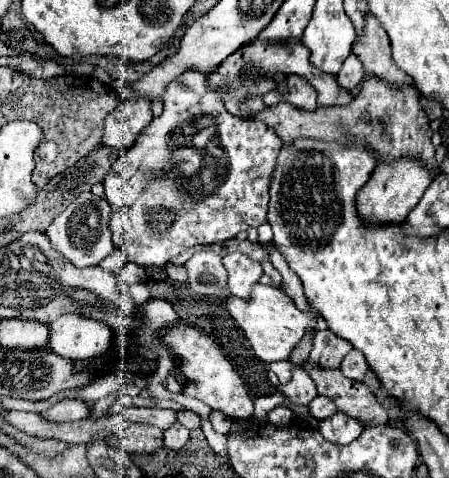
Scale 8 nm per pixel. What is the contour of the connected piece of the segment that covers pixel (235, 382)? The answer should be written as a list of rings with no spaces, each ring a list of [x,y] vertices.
[[[174,326],[164,332],[164,344],[180,360],[180,370],[186,376],[184,394],[202,400],[212,410],[218,410],[232,420],[246,420],[252,416],[252,400],[242,384],[242,378],[210,336],[192,326]]]

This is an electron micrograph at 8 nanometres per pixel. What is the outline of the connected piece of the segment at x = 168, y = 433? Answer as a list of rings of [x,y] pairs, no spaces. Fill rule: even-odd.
[[[176,422],[172,428],[164,430],[164,448],[166,450],[180,450],[188,442],[190,430],[184,428],[180,422]]]

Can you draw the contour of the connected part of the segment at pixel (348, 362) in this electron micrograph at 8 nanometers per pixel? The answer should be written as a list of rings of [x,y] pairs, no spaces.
[[[352,350],[350,354],[346,354],[346,358],[342,360],[342,366],[340,366],[342,374],[354,382],[362,382],[364,380],[364,374],[368,372],[368,364],[364,360],[364,354],[358,352],[358,350]]]

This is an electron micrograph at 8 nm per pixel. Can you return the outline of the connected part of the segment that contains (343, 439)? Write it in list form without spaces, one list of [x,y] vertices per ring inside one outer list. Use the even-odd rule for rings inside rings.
[[[336,412],[330,418],[322,420],[318,424],[318,430],[326,440],[344,446],[344,444],[350,444],[352,440],[356,440],[364,428],[362,428],[362,424],[358,424],[358,420],[342,414],[342,412]]]

